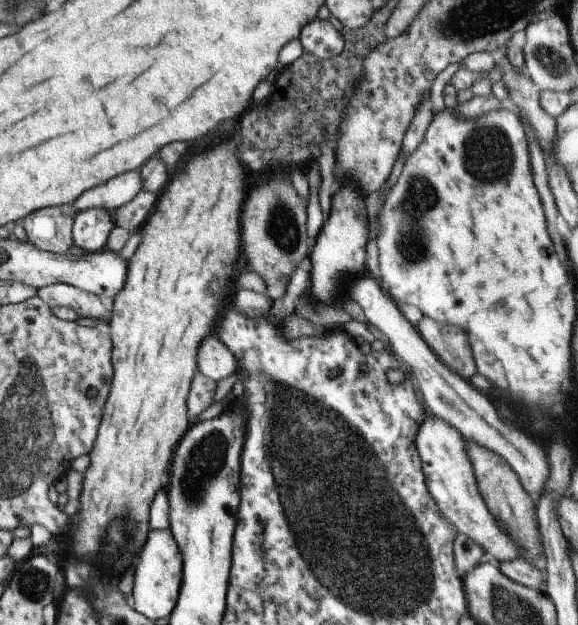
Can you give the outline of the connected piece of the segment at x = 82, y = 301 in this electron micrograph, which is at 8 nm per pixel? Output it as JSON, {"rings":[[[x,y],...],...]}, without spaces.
{"rings":[[[64,283],[44,286],[40,290],[37,289],[37,295],[50,308],[73,308],[78,312],[79,317],[108,321],[108,310],[100,297],[75,286]]]}

